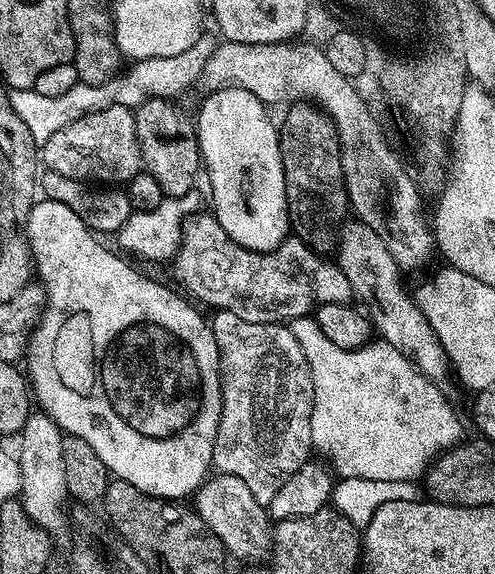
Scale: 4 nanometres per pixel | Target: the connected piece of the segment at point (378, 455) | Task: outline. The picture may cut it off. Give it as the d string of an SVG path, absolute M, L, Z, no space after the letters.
M313 316L296 317L289 322L288 328L296 343L300 343L300 351L304 351L312 375L311 446L327 457L329 468L339 478L413 481L421 478L447 449L453 449L463 440L462 425L445 395L438 390L441 388L387 341L378 339L363 349L341 349L324 335L324 331L320 331Z

